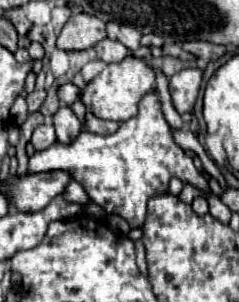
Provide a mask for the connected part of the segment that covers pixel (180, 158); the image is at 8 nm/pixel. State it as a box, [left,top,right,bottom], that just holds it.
[29,92,211,228]

